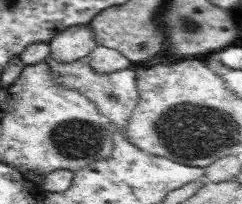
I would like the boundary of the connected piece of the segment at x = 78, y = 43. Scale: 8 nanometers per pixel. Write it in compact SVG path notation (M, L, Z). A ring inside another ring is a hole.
M89 23L68 27L60 31L50 42L51 54L59 62L74 62L78 58L88 57L98 46Z

